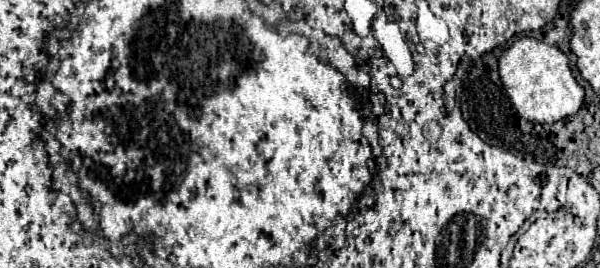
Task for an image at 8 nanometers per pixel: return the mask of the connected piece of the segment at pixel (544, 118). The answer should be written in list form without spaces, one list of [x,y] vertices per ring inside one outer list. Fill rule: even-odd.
[[[522,37],[508,47],[498,63],[502,85],[520,117],[532,123],[554,123],[578,113],[584,103],[584,87],[576,81],[564,51],[534,37]]]

